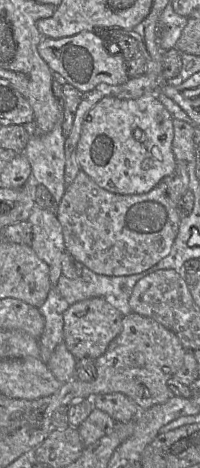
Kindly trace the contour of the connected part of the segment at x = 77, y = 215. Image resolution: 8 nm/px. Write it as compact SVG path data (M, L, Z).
M81 170L67 186L56 217L62 227L65 251L91 271L106 276L138 274L156 265L170 253L181 220L177 206L167 196L164 182L145 194L120 195L101 188Z

